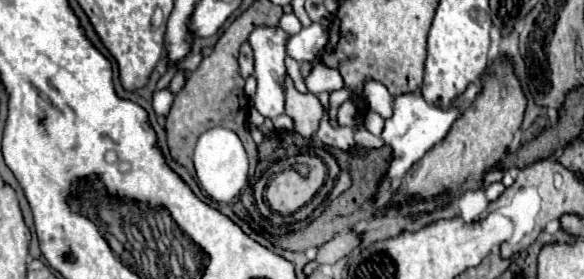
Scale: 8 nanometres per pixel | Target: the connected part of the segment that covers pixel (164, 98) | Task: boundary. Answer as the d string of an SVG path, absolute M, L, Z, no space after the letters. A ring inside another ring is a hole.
M160 90L160 92L154 92L154 100L152 100L152 106L154 106L154 112L156 116L166 116L168 110L170 110L170 104L172 104L172 94L168 90Z

